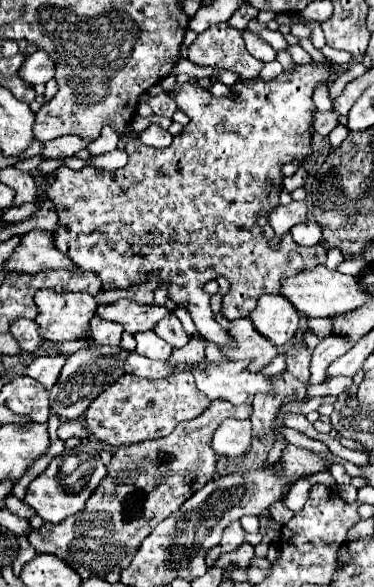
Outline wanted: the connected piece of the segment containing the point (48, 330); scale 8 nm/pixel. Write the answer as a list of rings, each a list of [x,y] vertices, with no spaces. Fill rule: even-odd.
[[[39,290],[35,294],[39,336],[51,342],[77,340],[89,328],[89,320],[97,310],[93,296],[83,292],[57,294],[53,290]]]

